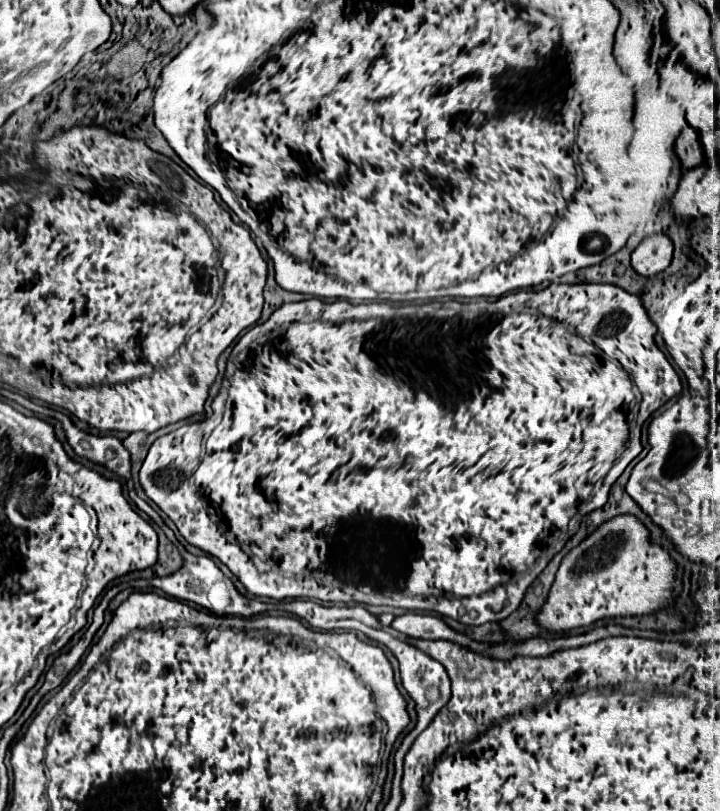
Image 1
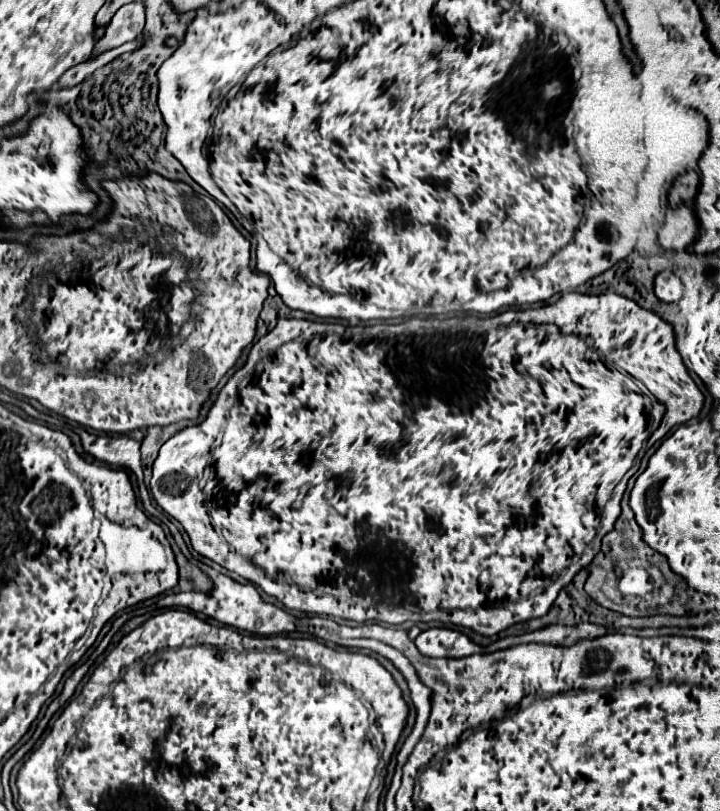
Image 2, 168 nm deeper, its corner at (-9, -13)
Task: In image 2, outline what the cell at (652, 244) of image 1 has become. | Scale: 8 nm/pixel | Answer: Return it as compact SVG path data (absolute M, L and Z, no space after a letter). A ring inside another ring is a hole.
M663 271L655 277L655 295L663 301L663 303L675 303L681 299L683 295L683 283L681 279L671 273L671 271Z

